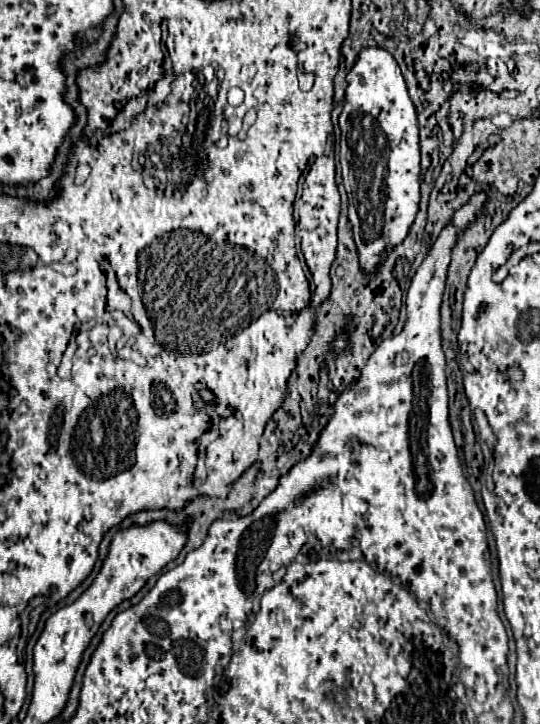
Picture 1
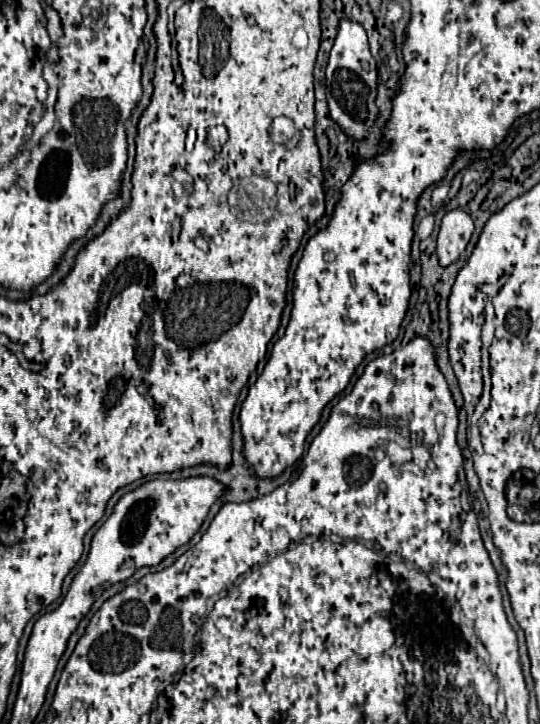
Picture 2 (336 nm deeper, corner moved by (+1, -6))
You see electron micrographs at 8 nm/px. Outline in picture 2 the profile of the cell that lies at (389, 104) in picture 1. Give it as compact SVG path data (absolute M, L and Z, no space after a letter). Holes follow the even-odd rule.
M342 18L338 22L338 34L334 40L334 46L328 56L328 68L326 68L326 98L330 106L332 118L342 126L342 130L352 138L366 138L368 128L374 124L378 116L378 108L374 104L376 100L376 62L368 48L366 30L362 24Z

